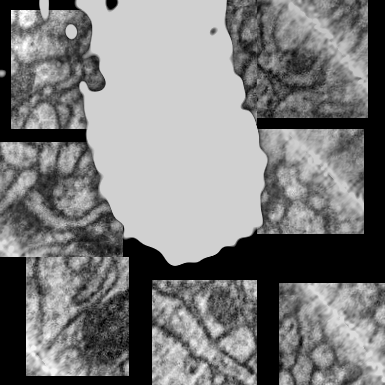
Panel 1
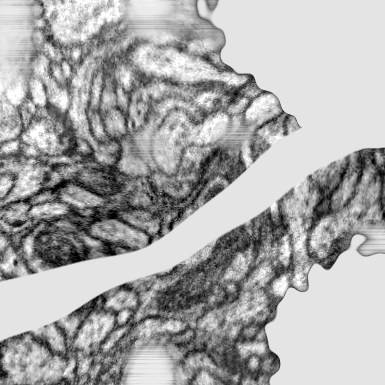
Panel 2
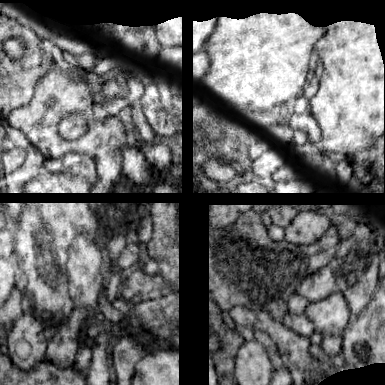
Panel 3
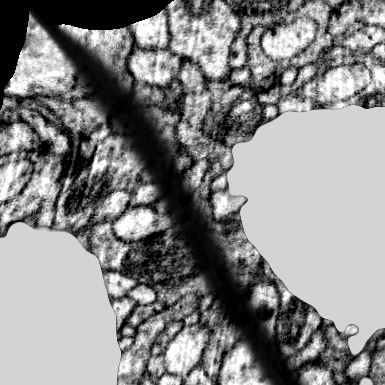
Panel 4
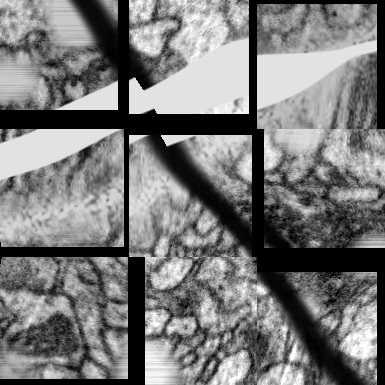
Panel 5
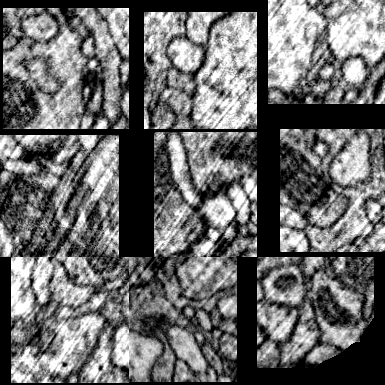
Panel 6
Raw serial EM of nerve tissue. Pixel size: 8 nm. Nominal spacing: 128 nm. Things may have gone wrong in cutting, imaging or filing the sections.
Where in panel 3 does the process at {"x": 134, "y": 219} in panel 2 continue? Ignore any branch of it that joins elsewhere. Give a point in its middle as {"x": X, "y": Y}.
{"x": 282, "y": 214}

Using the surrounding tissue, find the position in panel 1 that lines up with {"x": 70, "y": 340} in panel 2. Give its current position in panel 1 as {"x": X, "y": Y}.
{"x": 217, "y": 348}

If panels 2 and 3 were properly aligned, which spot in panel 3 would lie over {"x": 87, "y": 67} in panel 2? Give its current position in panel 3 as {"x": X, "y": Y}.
{"x": 266, "y": 114}

